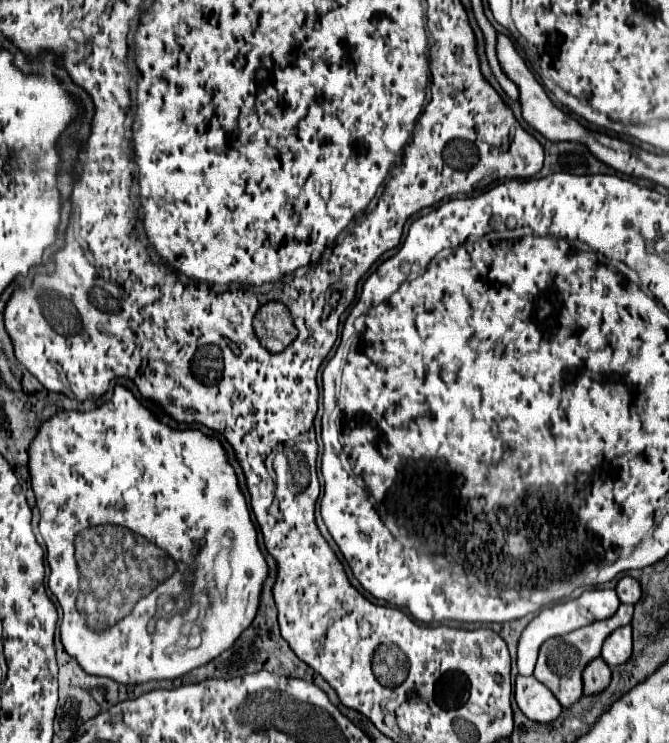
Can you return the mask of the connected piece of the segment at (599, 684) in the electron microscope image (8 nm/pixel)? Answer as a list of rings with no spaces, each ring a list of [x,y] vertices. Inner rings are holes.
[[[598,657],[596,661],[590,661],[590,665],[584,669],[584,693],[586,695],[594,695],[600,693],[602,689],[606,689],[606,685],[610,685],[610,667]]]

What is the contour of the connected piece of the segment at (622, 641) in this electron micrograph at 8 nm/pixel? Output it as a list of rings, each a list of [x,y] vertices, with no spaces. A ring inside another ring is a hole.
[[[620,627],[616,629],[602,645],[602,659],[608,665],[622,665],[630,659],[632,653],[632,627]]]

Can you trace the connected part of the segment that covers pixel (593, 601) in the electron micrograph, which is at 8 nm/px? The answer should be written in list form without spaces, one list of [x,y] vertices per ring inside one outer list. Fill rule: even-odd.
[[[592,589],[592,591],[584,591],[578,599],[570,599],[570,601],[558,603],[558,605],[554,605],[550,609],[542,609],[528,623],[528,627],[524,629],[524,633],[520,637],[520,643],[518,643],[518,671],[520,671],[520,675],[532,675],[536,659],[538,659],[538,649],[542,647],[542,643],[546,639],[566,635],[566,633],[570,633],[574,629],[586,627],[586,625],[590,625],[594,621],[600,621],[600,619],[608,619],[608,617],[612,617],[616,613],[618,607],[620,607],[620,599],[618,599],[614,589]]]

